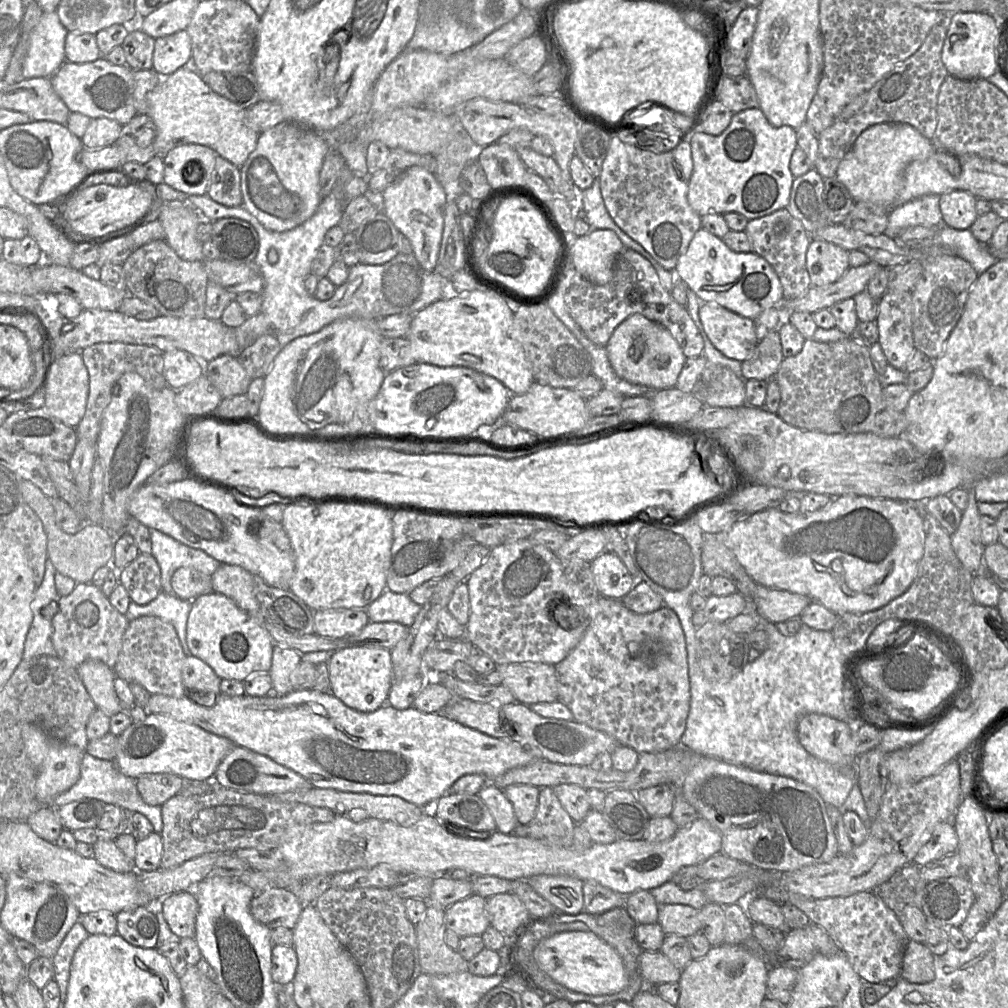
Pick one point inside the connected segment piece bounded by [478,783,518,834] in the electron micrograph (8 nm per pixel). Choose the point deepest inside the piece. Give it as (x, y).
(501, 809)

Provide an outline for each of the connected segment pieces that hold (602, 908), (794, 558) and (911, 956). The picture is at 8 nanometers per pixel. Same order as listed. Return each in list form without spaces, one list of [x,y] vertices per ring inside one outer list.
[[[590,880],[583,881],[583,899],[582,909],[588,915],[604,913],[623,906],[625,902],[625,896]]]
[[[830,496],[832,502],[817,511],[810,513],[784,513],[778,508],[759,511],[734,523],[727,531],[714,537],[720,540],[734,553],[748,575],[759,585],[808,596],[836,614],[862,614],[877,610],[899,597],[912,584],[919,562],[924,554],[925,532],[923,529],[923,509],[901,500],[868,496]]]
[[[908,939],[900,977],[916,984],[934,980],[934,954],[925,944]]]

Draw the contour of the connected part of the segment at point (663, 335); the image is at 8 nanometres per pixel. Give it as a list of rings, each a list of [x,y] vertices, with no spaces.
[[[632,314],[619,324],[606,349],[611,366],[618,376],[654,389],[675,387],[687,358],[666,327],[641,314]]]

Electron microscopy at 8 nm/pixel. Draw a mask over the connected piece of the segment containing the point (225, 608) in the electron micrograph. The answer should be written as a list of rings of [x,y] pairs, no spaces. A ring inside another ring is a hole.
[[[211,592],[192,601],[186,626],[186,641],[191,654],[209,665],[221,679],[243,681],[271,668],[274,644],[261,621],[238,607],[227,596]]]

